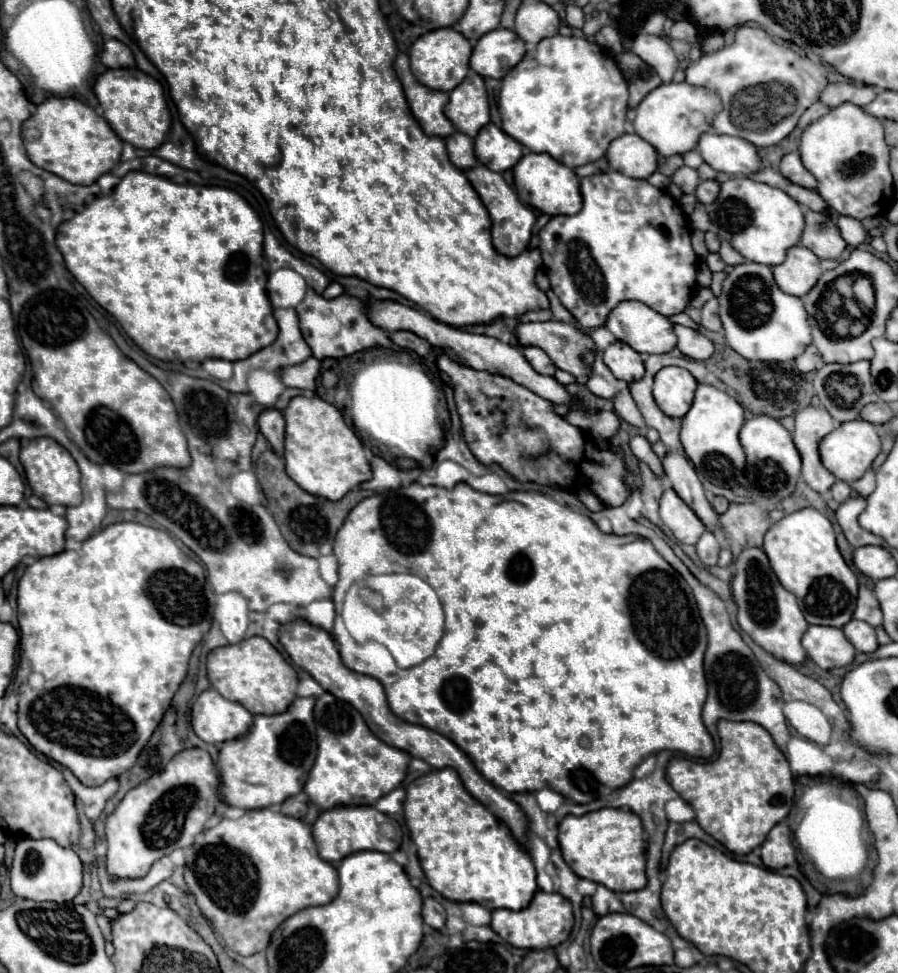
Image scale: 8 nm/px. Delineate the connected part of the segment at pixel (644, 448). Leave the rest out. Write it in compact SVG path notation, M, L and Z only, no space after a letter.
M636 436L636 438L632 438L632 440L630 440L630 448L632 448L634 456L636 456L640 462L644 462L644 464L650 466L650 470L654 472L654 476L658 476L658 478L664 476L662 462L660 462L660 458L654 454L650 442L648 442L644 436Z

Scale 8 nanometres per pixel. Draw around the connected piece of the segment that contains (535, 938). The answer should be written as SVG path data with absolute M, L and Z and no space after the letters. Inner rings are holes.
M538 890L534 894L534 900L530 902L528 908L524 910L494 910L492 912L492 920L490 920L490 928L508 944L516 946L516 948L528 948L528 950L544 950L550 948L550 940L566 934L572 930L574 924L574 916L572 916L572 904L564 898L558 896L556 892L546 894L542 890Z

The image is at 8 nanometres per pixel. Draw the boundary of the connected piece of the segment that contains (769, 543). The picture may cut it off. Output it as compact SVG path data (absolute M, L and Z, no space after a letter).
M814 508L786 514L764 534L762 548L780 584L796 594L808 624L842 628L852 618L858 598L858 580L838 552L832 524L824 514Z

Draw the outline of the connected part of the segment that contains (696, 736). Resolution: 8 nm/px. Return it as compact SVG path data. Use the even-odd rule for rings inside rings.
M412 482L410 486L388 490L384 494L376 494L358 502L350 510L350 514L346 516L342 528L336 532L334 538L334 554L338 558L338 582L334 586L332 600L338 616L334 621L332 636L340 646L338 652L342 656L342 662L354 672L376 678L384 686L390 710L398 718L410 724L422 724L454 740L454 744L458 744L458 748L462 748L470 756L470 760L474 762L478 772L486 776L486 780L490 780L496 788L502 788L510 794L538 792L542 788L552 788L562 796L572 798L578 804L586 804L596 798L608 796L616 788L626 786L634 778L634 768L646 756L656 754L660 750L674 750L692 758L710 758L714 752L714 742L702 722L702 704L706 702L706 678L704 678L702 658L704 658L708 638L706 638L706 628L702 624L702 618L698 614L694 594L690 592L686 580L682 580L682 576L678 576L678 572L656 552L650 540L642 536L604 534L596 528L596 524L588 516L570 510L566 504L554 502L554 499L546 494L526 492L524 496L528 504L516 502L508 496L482 494L470 488L466 482L456 484L452 490L438 488L438 486L422 486L418 482ZM362 580L366 580L366 584L374 592L362 588ZM390 654L394 656L400 668L394 664Z

